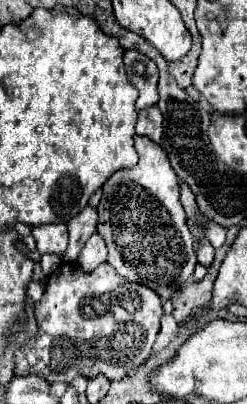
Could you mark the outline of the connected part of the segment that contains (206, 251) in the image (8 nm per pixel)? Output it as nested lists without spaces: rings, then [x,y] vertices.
[[[200,242],[197,249],[197,260],[198,263],[201,263],[206,268],[210,268],[214,260],[215,249],[208,242]]]

